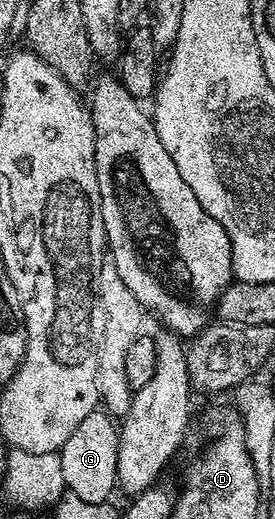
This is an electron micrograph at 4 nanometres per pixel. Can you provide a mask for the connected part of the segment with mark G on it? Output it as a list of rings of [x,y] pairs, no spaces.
[[[104,409],[87,413],[83,421],[67,437],[59,452],[62,459],[63,481],[67,491],[75,493],[80,500],[103,503],[114,490],[118,490],[117,462],[119,461],[119,445],[121,436],[114,416]]]

